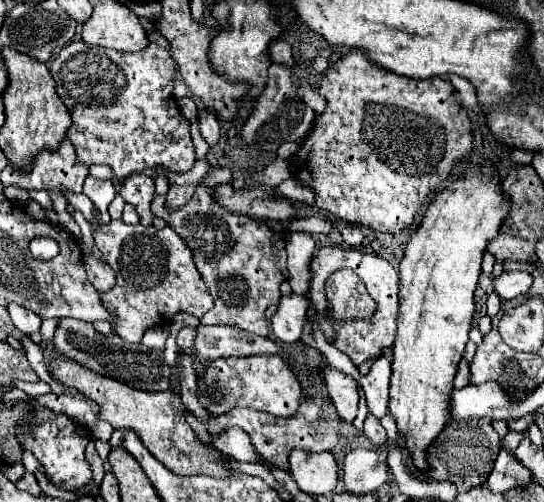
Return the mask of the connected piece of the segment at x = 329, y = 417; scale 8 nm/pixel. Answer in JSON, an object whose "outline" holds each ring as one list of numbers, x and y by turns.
{"outline":[[304,396,300,402,298,412,292,418,276,418,272,414,266,412,258,412,258,410,246,410,246,408,234,408,224,416,212,418,212,424,208,424,208,432,212,436,220,436,222,432,230,430,230,428,242,428,248,436,250,442,256,450,258,462,266,462,274,468,280,470,290,470,288,468,288,456,292,450,300,448,306,452,330,452,338,440,340,440,340,432,338,432,338,412,334,406,328,406,328,400,310,400,310,396]]}

